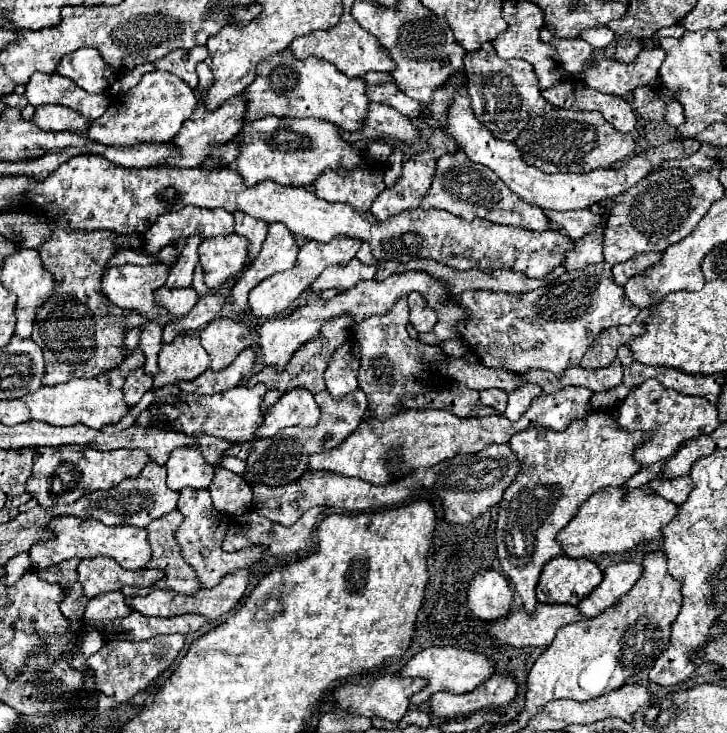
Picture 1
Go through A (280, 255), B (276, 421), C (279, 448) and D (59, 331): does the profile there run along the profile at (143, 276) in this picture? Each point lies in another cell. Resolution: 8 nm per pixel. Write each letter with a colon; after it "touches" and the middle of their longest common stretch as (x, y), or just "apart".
A: apart
B: apart
C: apart
D: touches (115, 304)

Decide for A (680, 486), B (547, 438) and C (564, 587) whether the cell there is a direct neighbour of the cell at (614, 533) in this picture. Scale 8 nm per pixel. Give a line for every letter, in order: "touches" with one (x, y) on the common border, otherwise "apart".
A: touches (661, 496)
B: touches (577, 511)
C: touches (576, 557)

